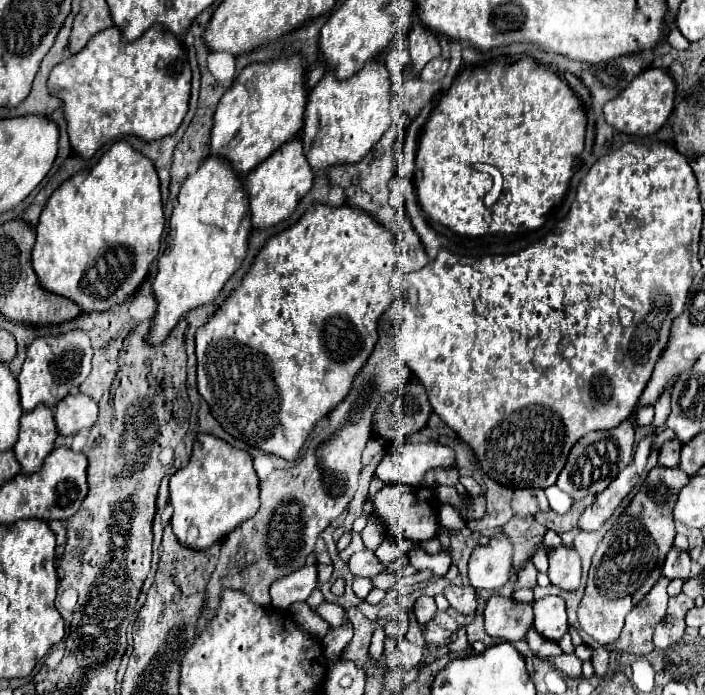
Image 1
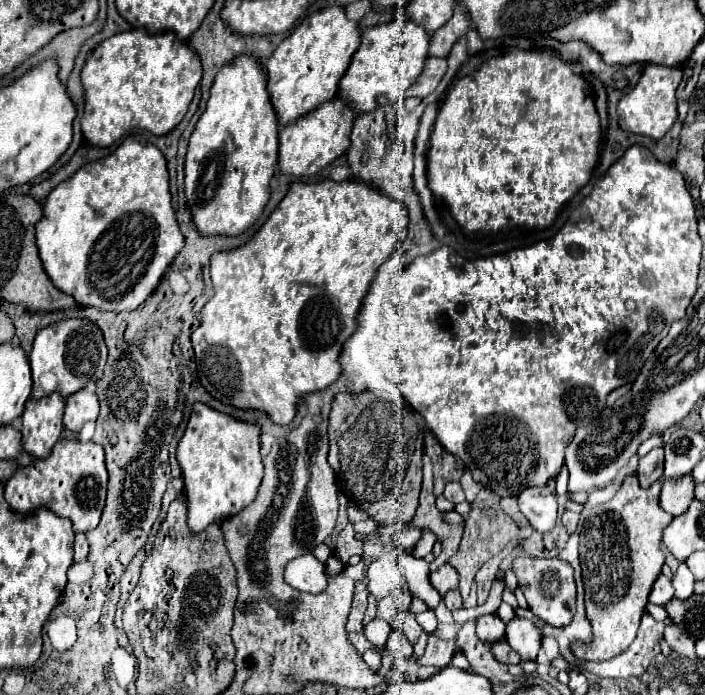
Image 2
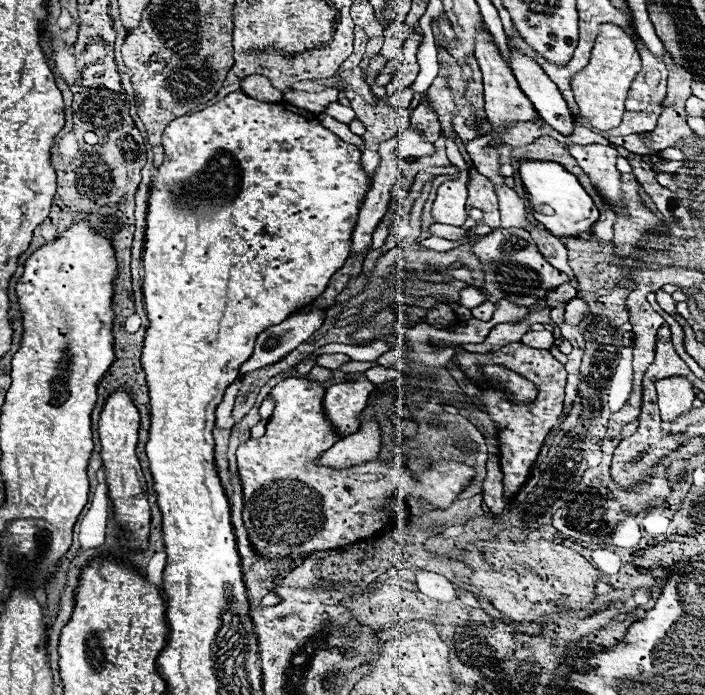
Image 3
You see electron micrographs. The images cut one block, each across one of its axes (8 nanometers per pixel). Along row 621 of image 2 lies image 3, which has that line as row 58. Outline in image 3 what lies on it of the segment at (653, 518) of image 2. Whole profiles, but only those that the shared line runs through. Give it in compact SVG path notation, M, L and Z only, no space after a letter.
M602 24L598 38L594 42L588 66L572 80L572 90L578 102L580 114L588 118L592 128L596 128L598 132L608 132L622 122L626 94L630 90L632 80L638 76L640 70L642 70L642 64L640 64L640 54L636 50L634 40L616 24Z

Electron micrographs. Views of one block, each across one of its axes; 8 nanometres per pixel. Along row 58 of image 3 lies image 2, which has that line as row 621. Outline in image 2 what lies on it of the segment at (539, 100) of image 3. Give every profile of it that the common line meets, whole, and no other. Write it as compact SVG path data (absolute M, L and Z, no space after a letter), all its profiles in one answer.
M512 618L506 624L506 640L522 656L522 660L536 660L542 646L542 632L526 618Z

